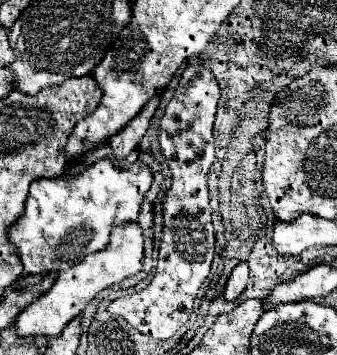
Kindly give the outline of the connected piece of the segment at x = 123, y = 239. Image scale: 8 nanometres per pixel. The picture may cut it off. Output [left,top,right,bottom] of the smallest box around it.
[17,222,143,336]

